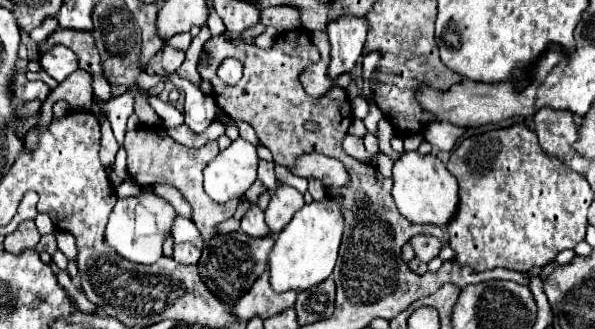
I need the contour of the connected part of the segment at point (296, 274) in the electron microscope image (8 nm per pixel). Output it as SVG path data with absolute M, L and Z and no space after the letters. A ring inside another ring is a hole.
M324 199L314 201L310 205L304 205L292 221L276 235L272 253L268 257L268 271L270 271L270 283L274 291L306 291L308 287L314 287L330 277L338 247L342 239L342 227L344 217L338 207L338 199Z

